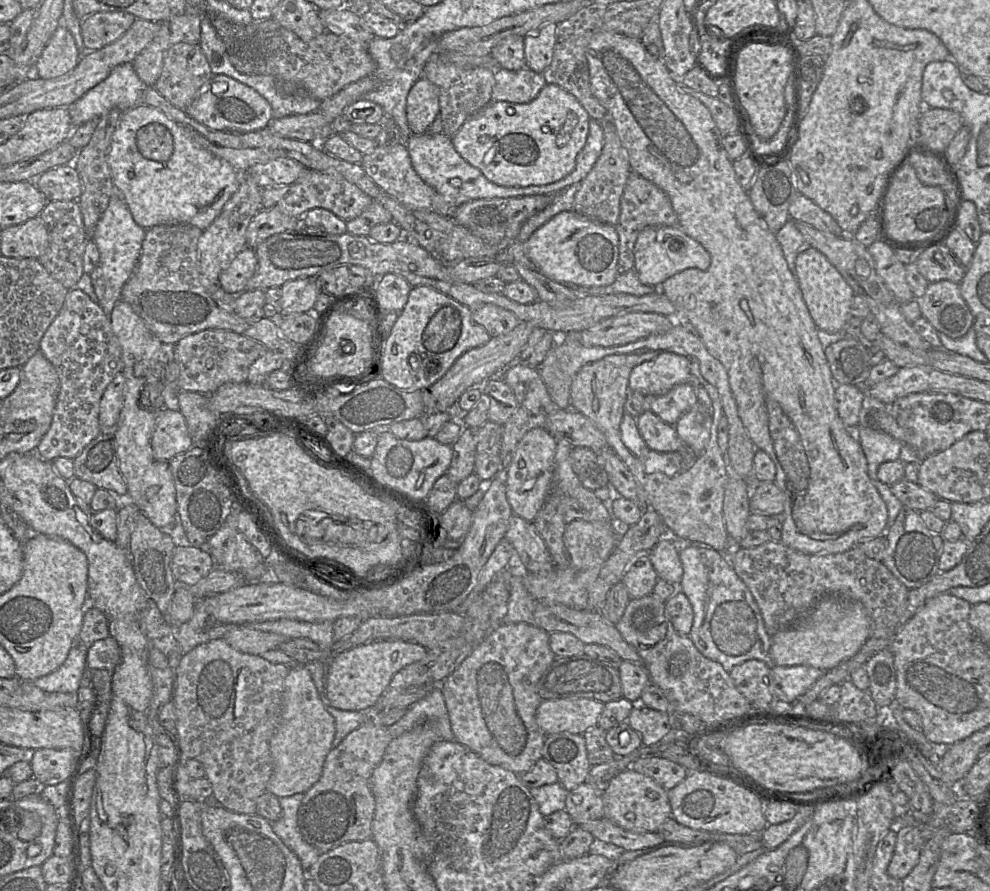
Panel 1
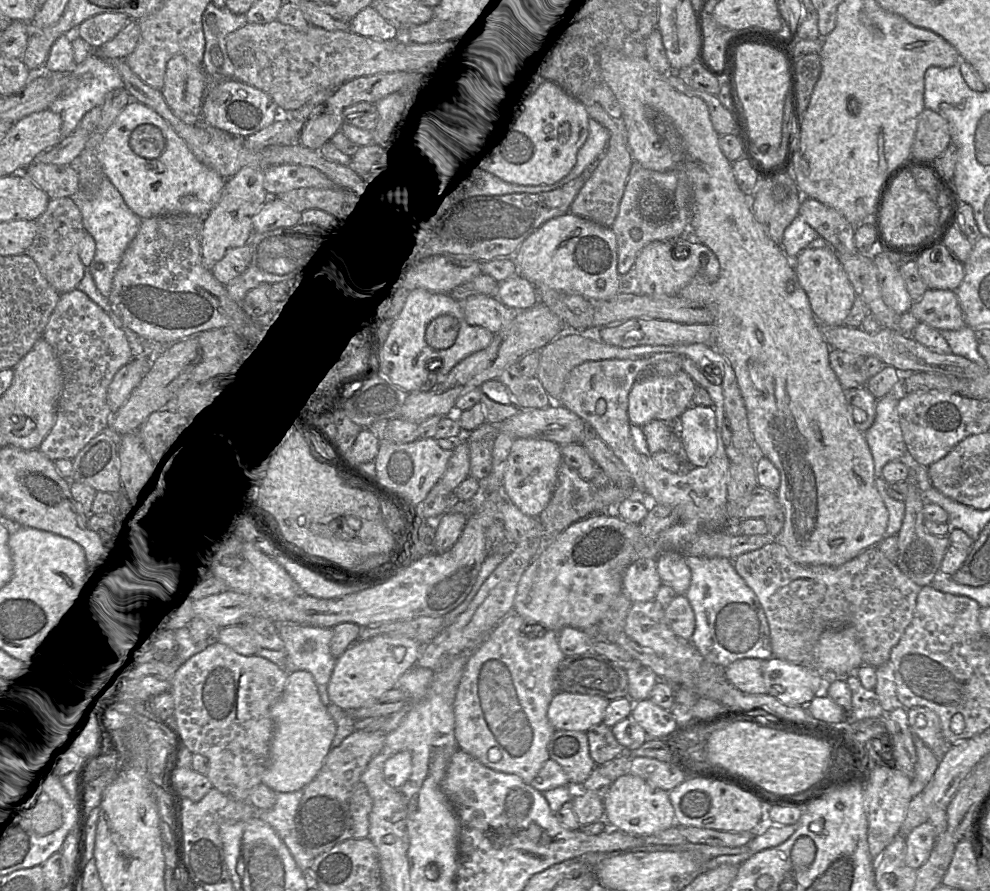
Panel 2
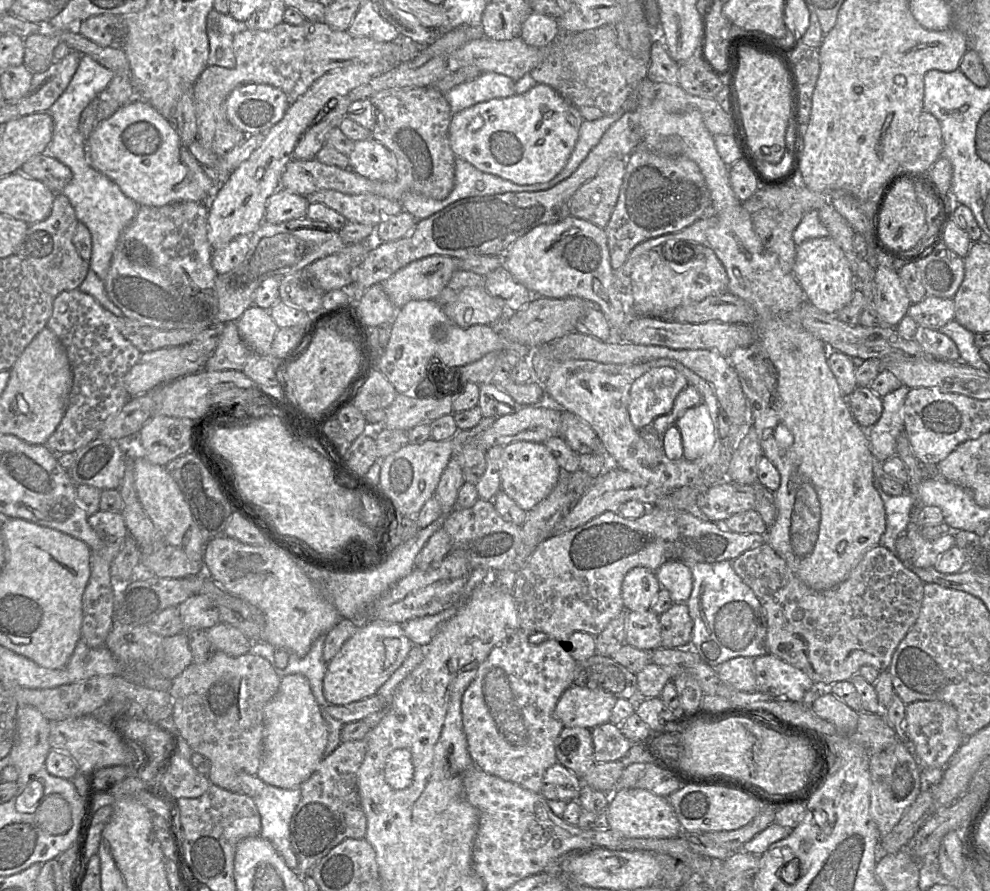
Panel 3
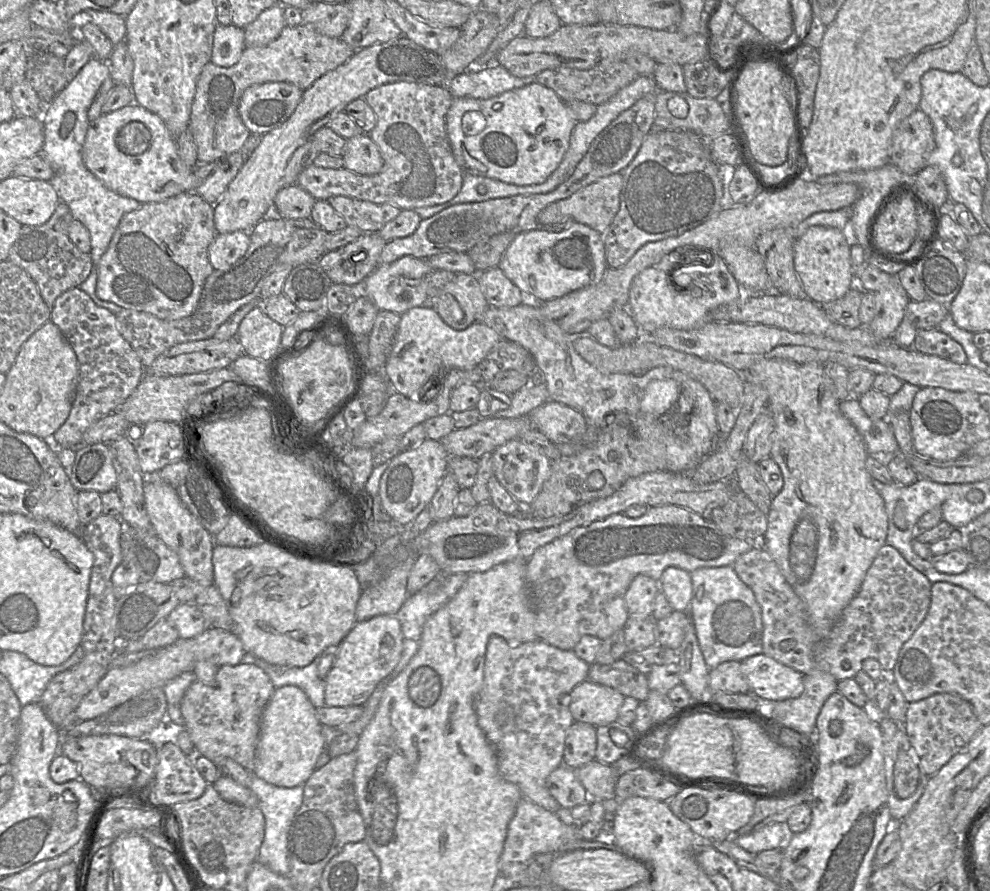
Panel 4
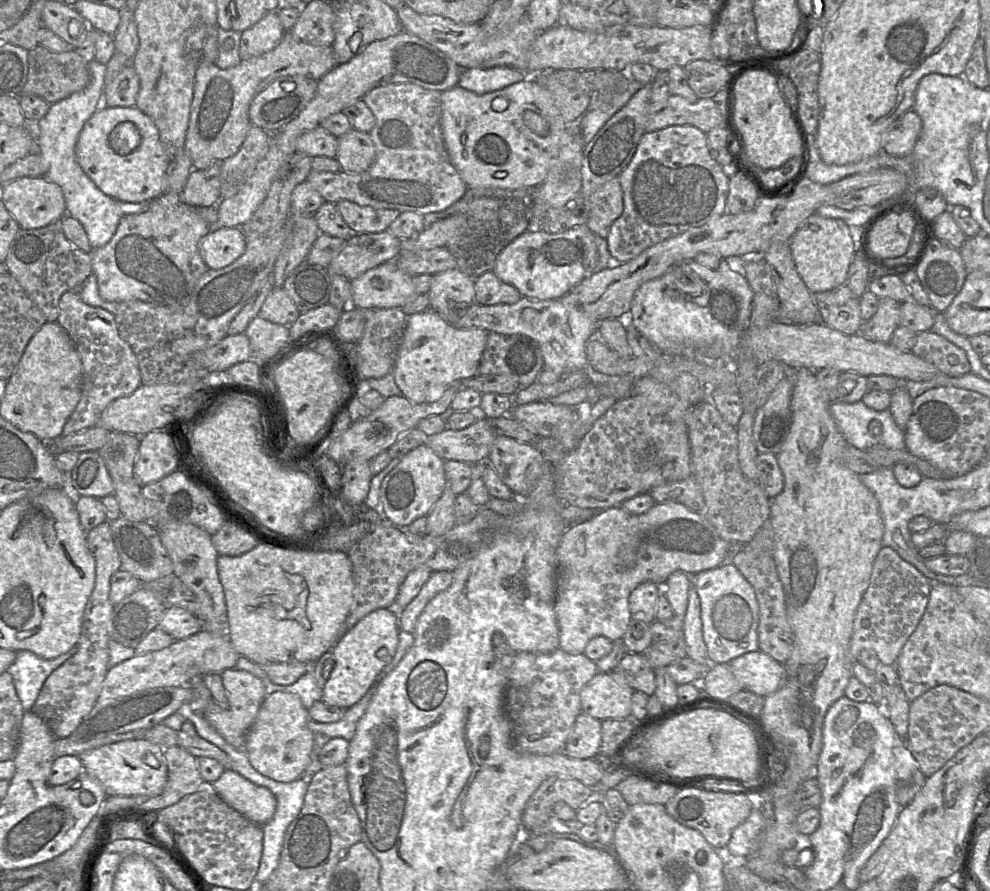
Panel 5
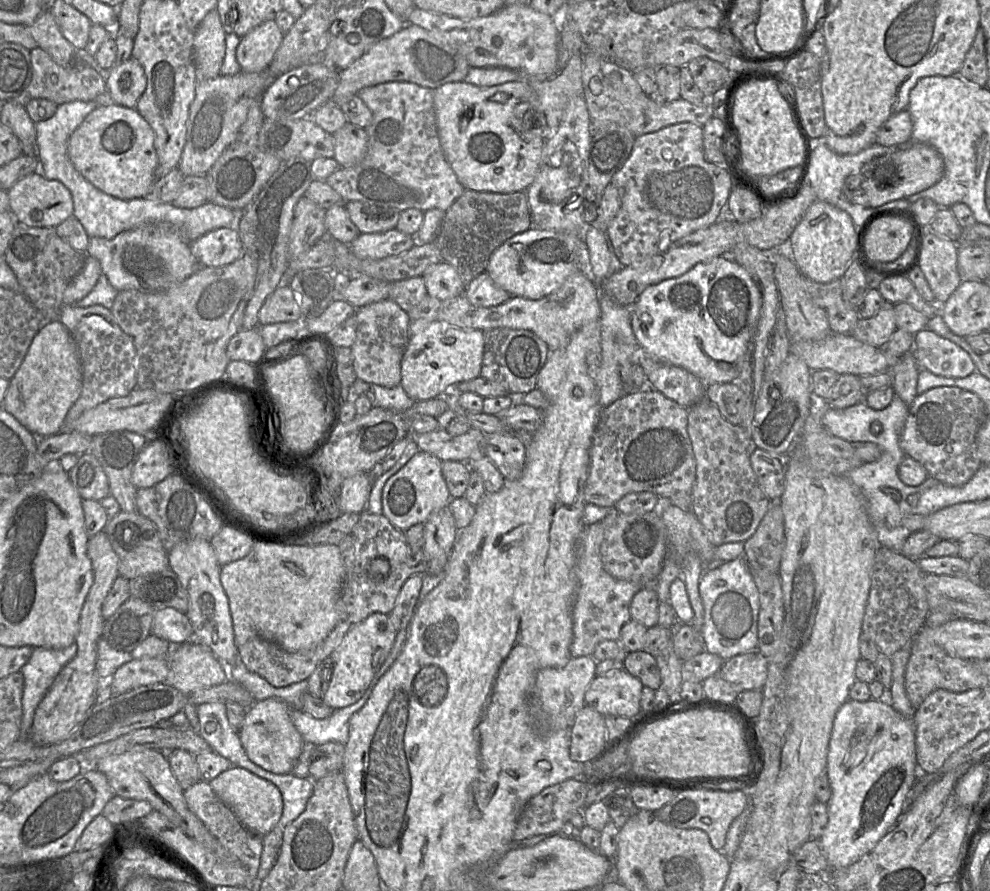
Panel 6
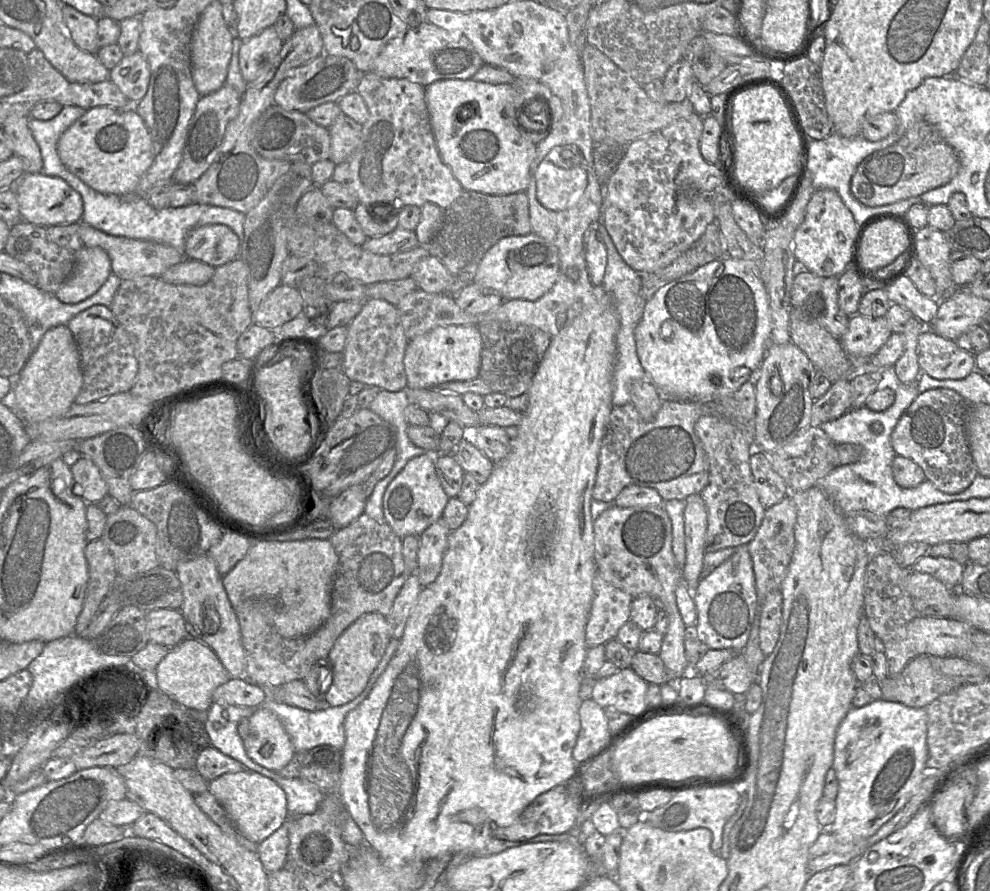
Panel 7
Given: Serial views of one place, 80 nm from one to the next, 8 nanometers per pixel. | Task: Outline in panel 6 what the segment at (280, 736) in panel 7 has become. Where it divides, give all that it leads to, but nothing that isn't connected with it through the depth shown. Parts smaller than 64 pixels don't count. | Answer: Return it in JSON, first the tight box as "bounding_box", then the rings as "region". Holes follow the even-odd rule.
{"bounding_box":[239,698,304,774],"region":[[[277,698],[255,701],[251,707],[246,709],[239,736],[248,758],[261,768],[275,774],[292,772],[304,743],[292,722],[290,707]]]}

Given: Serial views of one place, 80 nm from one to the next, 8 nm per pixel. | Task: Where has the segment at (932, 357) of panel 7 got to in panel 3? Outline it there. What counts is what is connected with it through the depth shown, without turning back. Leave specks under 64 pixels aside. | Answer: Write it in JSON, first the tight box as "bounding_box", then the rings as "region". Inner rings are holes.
{"bounding_box":[914,326,960,361],"region":[[[918,326],[914,339],[928,356],[941,360],[960,361],[955,342],[939,330]]]}

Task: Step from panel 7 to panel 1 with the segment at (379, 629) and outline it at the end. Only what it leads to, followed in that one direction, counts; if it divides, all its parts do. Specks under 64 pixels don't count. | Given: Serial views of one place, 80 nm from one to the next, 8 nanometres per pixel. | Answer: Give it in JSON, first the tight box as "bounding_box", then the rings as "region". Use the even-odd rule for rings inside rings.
{"bounding_box":[325,640,427,711],"region":[[[378,640],[357,646],[335,656],[327,664],[325,694],[330,704],[345,711],[368,711],[387,691],[393,676],[404,667],[420,661],[427,649],[404,640]]]}

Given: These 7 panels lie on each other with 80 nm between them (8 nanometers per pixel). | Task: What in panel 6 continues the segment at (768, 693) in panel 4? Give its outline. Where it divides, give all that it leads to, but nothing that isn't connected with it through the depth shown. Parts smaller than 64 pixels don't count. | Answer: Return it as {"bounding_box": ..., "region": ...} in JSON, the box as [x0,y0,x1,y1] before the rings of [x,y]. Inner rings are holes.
{"bounding_box":[717,650,768,692],"region":[[[755,650],[726,660],[717,674],[738,692],[762,690],[767,680],[768,662]]]}

